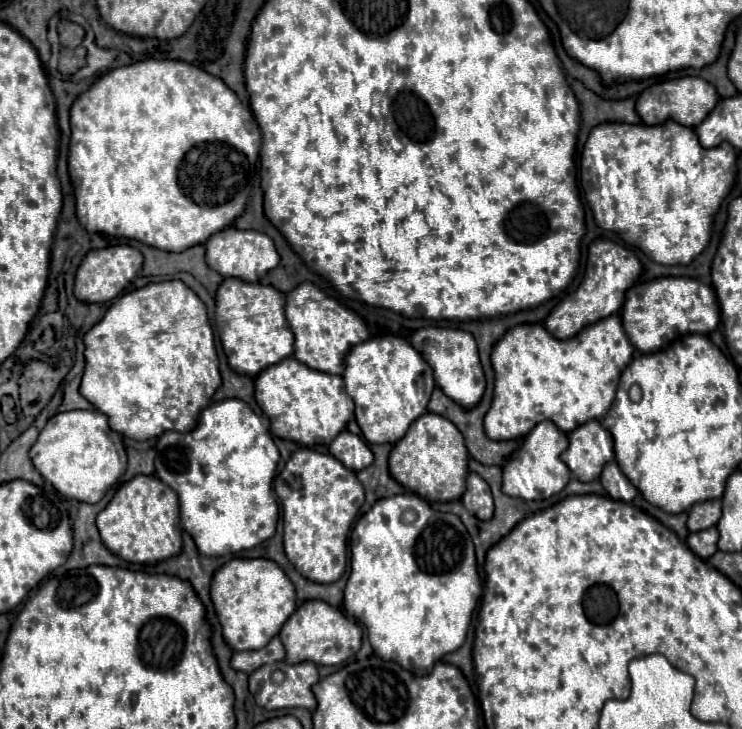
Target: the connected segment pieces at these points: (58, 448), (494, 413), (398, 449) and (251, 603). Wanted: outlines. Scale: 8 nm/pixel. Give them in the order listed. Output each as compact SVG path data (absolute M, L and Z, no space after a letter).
M65 411L47 421L29 451L35 469L65 497L97 503L105 491L123 475L127 455L121 437L109 429L101 411Z
M609 315L597 323L591 323L585 329L581 329L575 337L565 341L553 337L541 323L523 323L511 327L495 343L491 353L491 365L495 371L495 389L491 407L483 419L485 433L495 441L503 441L511 437L515 439L525 437L539 421L545 419L553 421L565 433L583 425L583 421L603 419L615 399L621 371L631 361L631 357L633 357L633 345L623 333L619 315Z
M425 413L415 419L405 437L393 445L393 451L389 455L389 471L395 481L399 481L415 495L427 499L429 503L453 501L463 495L465 479L469 473L467 459L469 453L465 447L465 439L455 423L447 421L443 415Z
M235 557L217 569L211 583L211 599L219 621L223 625L223 637L233 651L261 649L279 633L287 617L297 609L295 587L271 559L243 559Z

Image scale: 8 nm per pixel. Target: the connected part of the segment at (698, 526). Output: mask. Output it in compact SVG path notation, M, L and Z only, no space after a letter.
M719 499L701 501L701 503L695 503L695 505L689 509L687 527L689 527L689 531L709 529L709 527L717 525L719 517L721 517L721 501L719 501Z

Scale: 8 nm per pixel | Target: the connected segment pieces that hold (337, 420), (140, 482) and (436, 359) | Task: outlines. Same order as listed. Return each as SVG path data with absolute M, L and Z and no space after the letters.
M285 357L283 361L263 369L255 377L255 399L257 399L257 405L261 407L263 415L269 419L269 427L271 427L273 435L295 441L299 445L307 445L307 447L329 445L335 439L335 435L341 433L347 427L349 419L353 417L353 401L345 393L343 379L339 375L329 375L323 371L309 369L295 357Z
M137 475L131 481L123 483L109 505L97 515L97 529L109 551L131 563L159 563L181 551L181 519L179 519L179 499L177 493L159 481L155 475Z
M419 329L411 335L411 345L423 349L429 365L435 373L435 383L449 395L459 401L459 405L477 405L485 391L485 377L477 355L477 343L471 333L461 329Z

